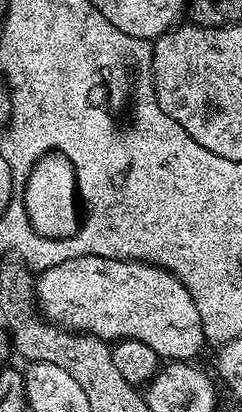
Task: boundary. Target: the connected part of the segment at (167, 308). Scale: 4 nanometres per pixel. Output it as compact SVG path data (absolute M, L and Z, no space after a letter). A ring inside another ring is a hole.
M79 257L58 267L43 270L35 278L38 308L47 320L74 333L89 333L103 341L115 343L133 337L138 343L146 343L161 359L168 361L192 361L206 345L202 322L190 291L172 273L144 261L119 261L109 257Z

